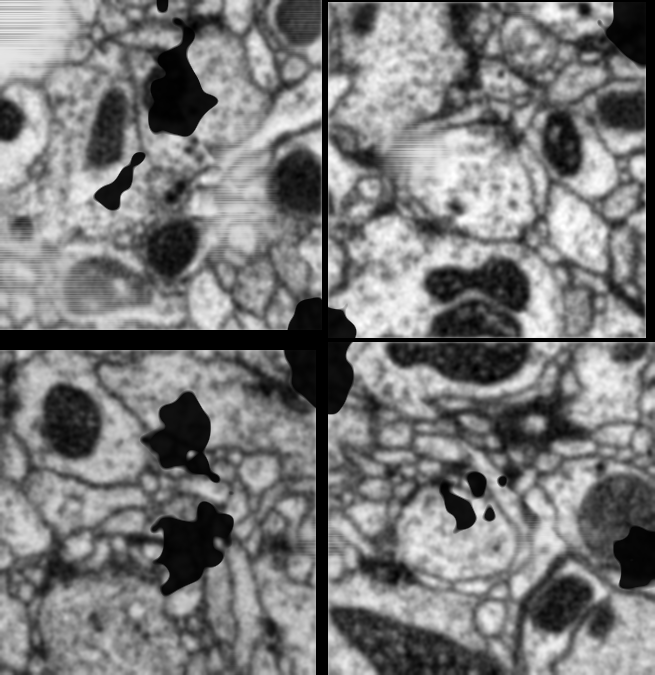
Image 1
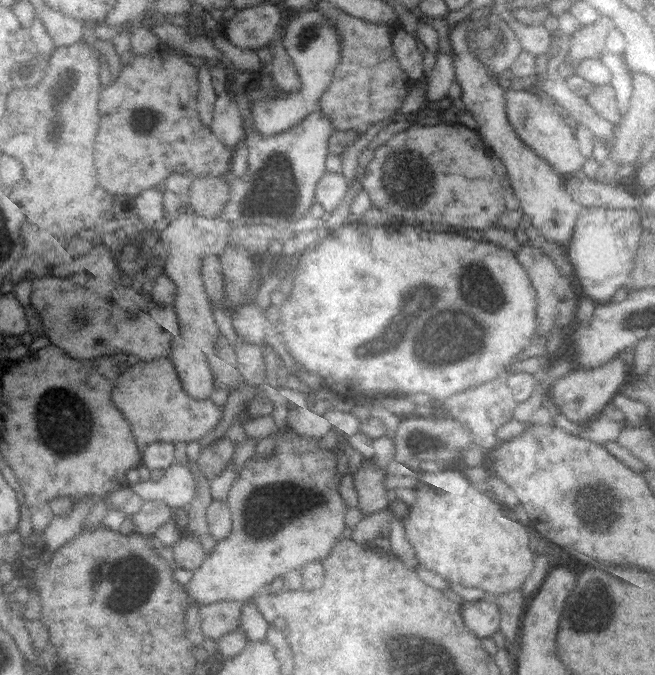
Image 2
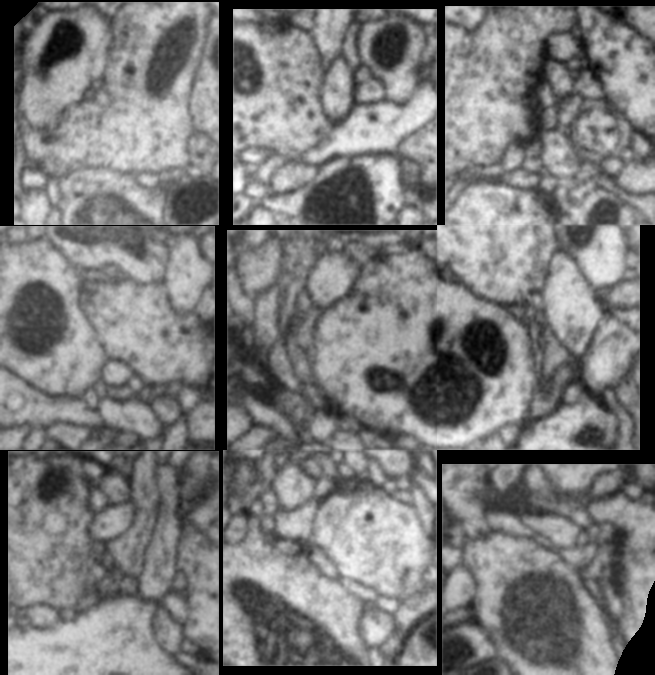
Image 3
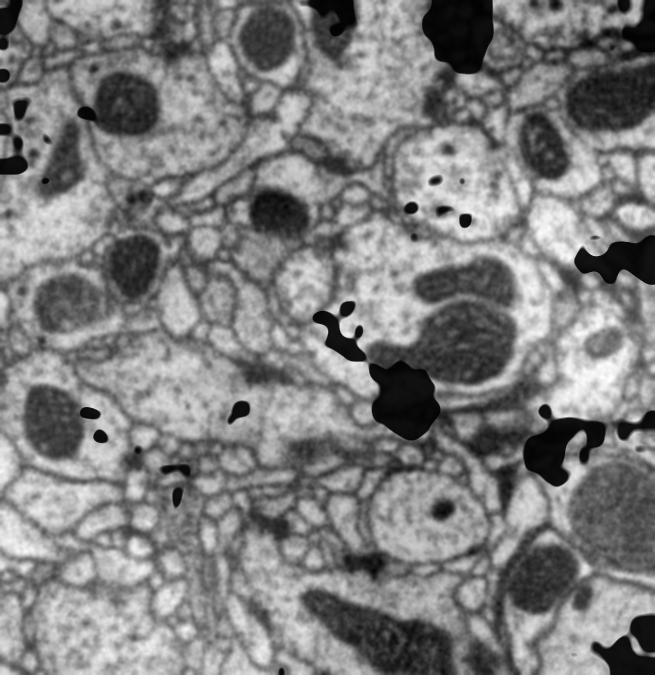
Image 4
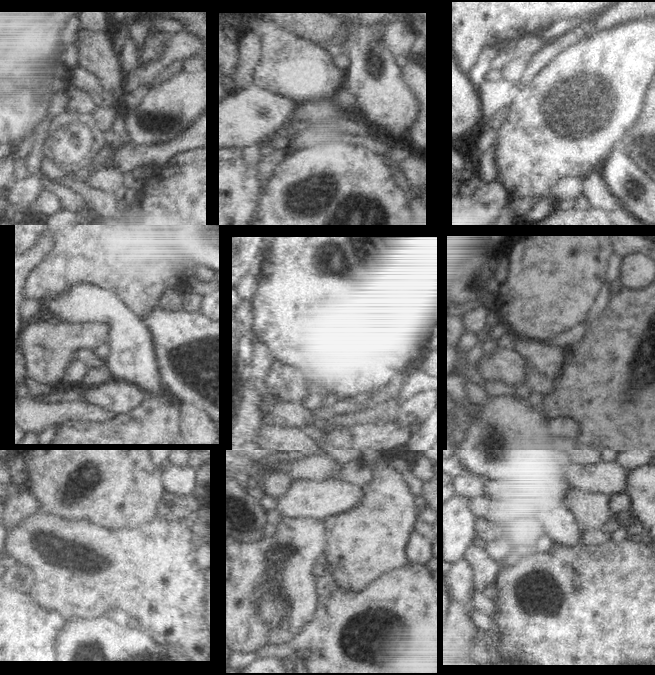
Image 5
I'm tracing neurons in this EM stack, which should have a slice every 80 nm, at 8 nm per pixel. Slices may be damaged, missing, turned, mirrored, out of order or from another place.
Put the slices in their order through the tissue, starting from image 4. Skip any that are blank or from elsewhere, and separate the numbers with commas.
4, 1, 3, 5, 2

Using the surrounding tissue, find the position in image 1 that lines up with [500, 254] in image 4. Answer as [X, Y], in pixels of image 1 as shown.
[515, 254]

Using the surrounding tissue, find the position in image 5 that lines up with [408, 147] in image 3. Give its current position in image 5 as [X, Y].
[145, 317]

